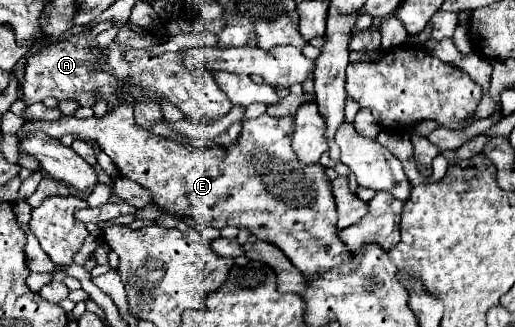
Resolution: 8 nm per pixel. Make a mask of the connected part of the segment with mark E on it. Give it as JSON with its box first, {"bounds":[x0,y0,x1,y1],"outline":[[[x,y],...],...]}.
{"bounds":[19,106,349,276],"outline":[[[119,106],[103,118],[81,120],[65,116],[57,122],[39,120],[25,124],[19,138],[31,130],[41,130],[53,138],[71,134],[79,140],[99,140],[119,174],[149,190],[153,202],[165,212],[179,218],[193,218],[217,230],[225,226],[247,228],[259,240],[285,250],[285,256],[305,276],[323,274],[347,262],[349,250],[345,250],[345,244],[337,238],[337,210],[331,180],[327,180],[321,164],[301,166],[293,154],[293,114],[281,118],[263,114],[245,120],[241,136],[227,148],[189,148],[149,134],[135,124],[131,106]]]}

